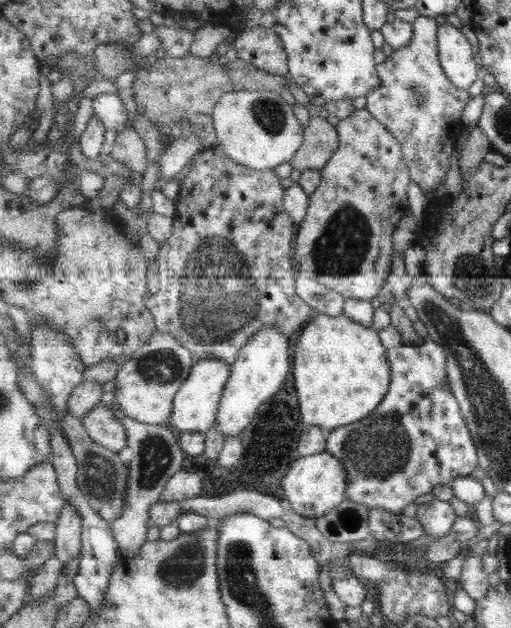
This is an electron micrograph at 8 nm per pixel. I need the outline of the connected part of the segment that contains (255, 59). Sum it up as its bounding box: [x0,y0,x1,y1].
[233,27,289,75]

